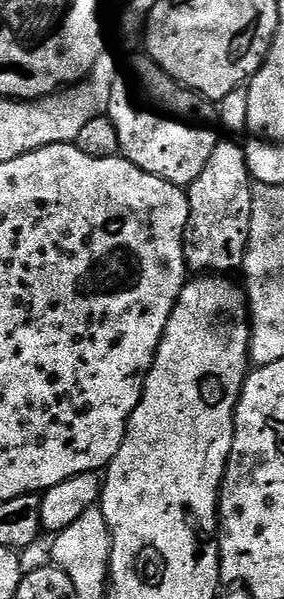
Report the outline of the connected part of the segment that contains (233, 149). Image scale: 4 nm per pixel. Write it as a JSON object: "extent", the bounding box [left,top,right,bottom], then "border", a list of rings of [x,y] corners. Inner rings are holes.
{"extent":[184,138,256,274],"border":[[[230,138],[219,139],[216,150],[212,150],[212,158],[208,158],[208,166],[200,170],[200,178],[196,178],[188,186],[188,226],[184,230],[184,258],[186,267],[194,274],[234,274],[246,262],[246,247],[250,241],[250,223],[252,222],[252,206],[256,195],[250,189],[252,177],[246,161],[246,150],[241,143]]]}

